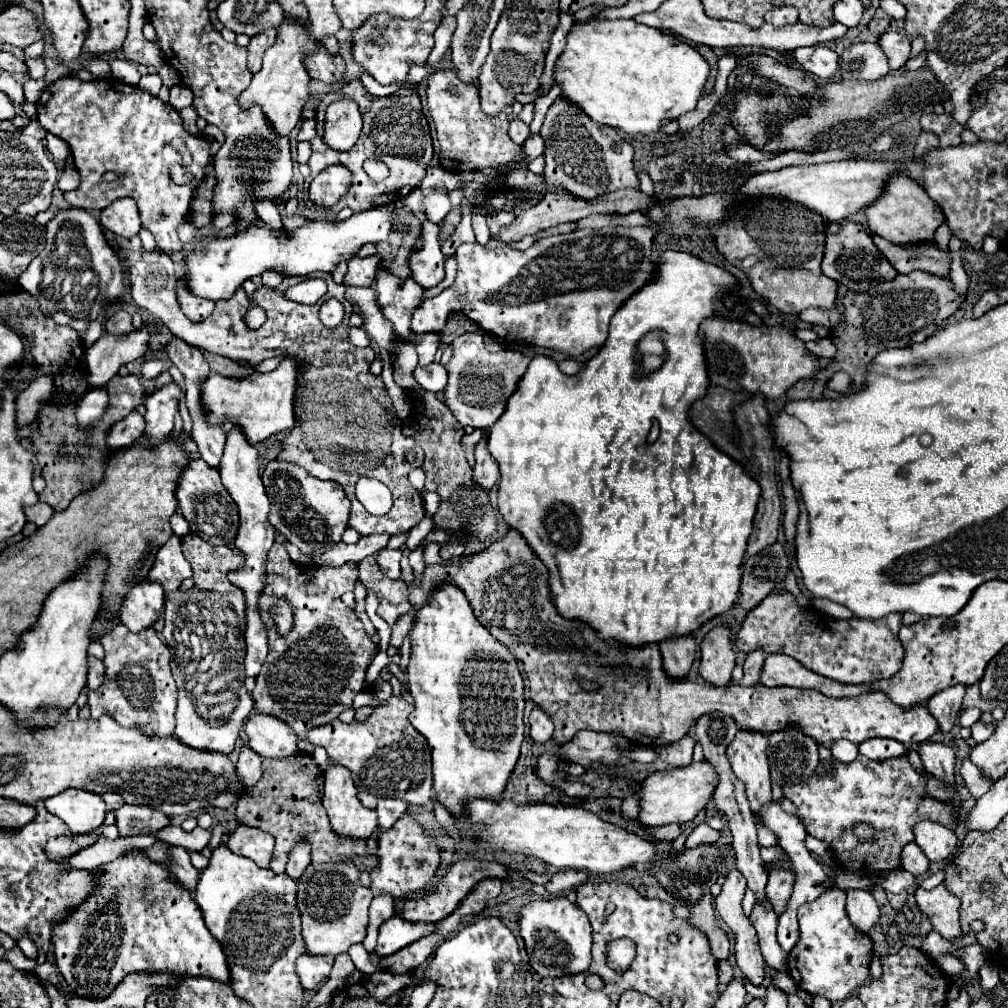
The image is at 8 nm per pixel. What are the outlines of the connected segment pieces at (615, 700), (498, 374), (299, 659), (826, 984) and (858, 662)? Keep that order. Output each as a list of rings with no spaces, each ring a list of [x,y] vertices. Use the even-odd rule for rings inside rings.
[[[508,531],[504,539],[486,551],[464,559],[462,567],[426,565],[420,581],[414,579],[408,557],[404,557],[400,579],[408,585],[408,597],[414,609],[426,603],[440,581],[452,581],[466,593],[478,621],[522,661],[530,681],[530,699],[550,713],[554,741],[558,745],[568,743],[580,729],[590,729],[618,733],[634,745],[662,747],[682,739],[682,735],[690,733],[696,725],[698,717],[714,711],[730,715],[742,731],[770,735],[778,731],[778,727],[802,727],[802,733],[818,743],[848,739],[858,745],[872,737],[888,737],[912,745],[926,741],[938,731],[938,723],[924,705],[906,711],[880,691],[850,699],[832,699],[814,689],[766,687],[762,683],[752,687],[730,685],[724,689],[700,683],[690,685],[688,679],[668,679],[662,671],[658,645],[624,649],[614,641],[606,643],[598,639],[586,623],[560,617],[548,595],[548,569],[530,551],[518,531]],[[604,661],[622,661],[622,665],[606,665]],[[632,661],[640,661],[640,667],[632,667]],[[576,675],[600,685],[600,691],[584,691]]]
[[[464,333],[452,341],[452,359],[446,365],[448,385],[444,389],[444,403],[462,425],[470,425],[474,429],[490,429],[504,413],[506,401],[518,387],[518,381],[526,373],[530,361],[530,355],[510,349],[492,353],[484,345],[484,335]]]
[[[274,543],[268,551],[266,589],[262,591],[264,601],[260,601],[260,607],[272,609],[274,603],[284,597],[292,605],[294,627],[290,635],[278,635],[272,615],[264,621],[268,627],[270,653],[256,677],[252,699],[260,713],[282,719],[298,737],[338,719],[364,687],[364,671],[376,645],[366,635],[362,621],[340,599],[342,593],[354,589],[356,581],[356,563],[342,567],[312,565],[304,569],[290,561],[284,545]]]
[[[830,887],[814,903],[804,903],[804,907],[798,907],[800,939],[788,957],[788,971],[790,977],[796,981],[796,985],[808,991],[810,995],[820,995],[830,1001],[844,1001],[846,997],[850,997],[852,991],[856,991],[868,979],[868,965],[872,959],[872,939],[866,933],[852,927],[844,903],[846,903],[846,893],[838,887]]]
[[[790,591],[770,593],[758,607],[748,611],[740,629],[734,635],[734,645],[748,655],[762,649],[766,655],[782,653],[814,673],[842,681],[842,683],[872,683],[892,677],[904,659],[898,629],[900,615],[890,613],[886,619],[832,619],[816,615],[814,607],[800,607]],[[772,605],[774,611],[772,611]]]

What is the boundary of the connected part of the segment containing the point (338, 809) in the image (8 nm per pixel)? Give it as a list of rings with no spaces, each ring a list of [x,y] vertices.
[[[328,765],[324,771],[324,795],[322,795],[322,805],[326,807],[330,825],[334,827],[334,833],[338,837],[354,837],[354,839],[368,839],[376,827],[378,827],[378,815],[372,809],[366,809],[358,801],[358,791],[354,787],[352,775],[346,767],[340,765]]]

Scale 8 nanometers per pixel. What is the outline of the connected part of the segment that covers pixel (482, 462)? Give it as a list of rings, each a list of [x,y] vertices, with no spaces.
[[[486,439],[476,445],[476,465],[474,465],[474,483],[484,491],[490,491],[498,479],[498,463],[492,459]]]

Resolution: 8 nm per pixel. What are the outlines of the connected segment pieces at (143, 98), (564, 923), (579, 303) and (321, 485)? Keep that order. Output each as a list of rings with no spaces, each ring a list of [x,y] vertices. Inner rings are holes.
[[[62,77],[46,85],[36,107],[38,123],[70,145],[74,165],[82,179],[76,191],[64,193],[72,207],[94,211],[108,207],[114,199],[132,197],[138,205],[142,227],[154,235],[158,249],[164,253],[182,251],[176,227],[188,221],[192,195],[202,181],[204,167],[208,163],[210,143],[190,135],[172,105],[162,103],[158,97],[142,91],[140,87],[130,87],[112,77],[90,83],[74,77]],[[174,137],[184,137],[188,149],[192,151],[192,167],[198,167],[196,181],[186,185],[176,185],[168,175],[170,163],[182,163],[182,157],[170,147],[170,139]],[[106,171],[118,171],[122,177],[108,183],[102,175],[98,175]]]
[[[566,897],[536,899],[520,909],[520,935],[528,953],[530,967],[540,977],[562,977],[570,973],[582,973],[590,967],[592,955],[592,927],[586,913]]]
[[[578,227],[568,235],[554,235],[538,239],[526,251],[514,251],[510,247],[502,251],[486,251],[478,243],[462,243],[456,251],[458,275],[456,281],[440,295],[426,299],[412,315],[412,331],[416,335],[440,333],[450,313],[462,313],[470,321],[478,323],[484,331],[502,339],[502,333],[514,341],[528,345],[548,347],[572,357],[582,355],[592,347],[602,347],[608,337],[610,317],[618,307],[638,293],[650,279],[654,279],[654,255],[652,255],[654,231],[648,227],[602,227],[586,229]]]
[[[270,461],[262,473],[262,483],[272,501],[268,521],[282,533],[290,543],[294,543],[306,557],[314,559],[322,555],[328,545],[336,545],[342,539],[344,529],[348,527],[350,499],[344,495],[344,489],[334,481],[320,481],[306,473],[294,463]]]

